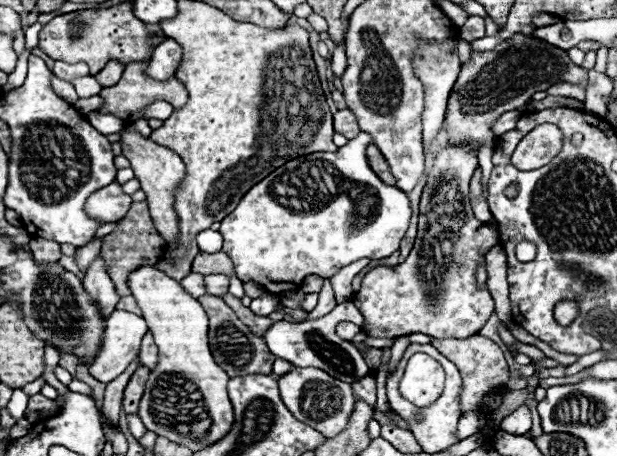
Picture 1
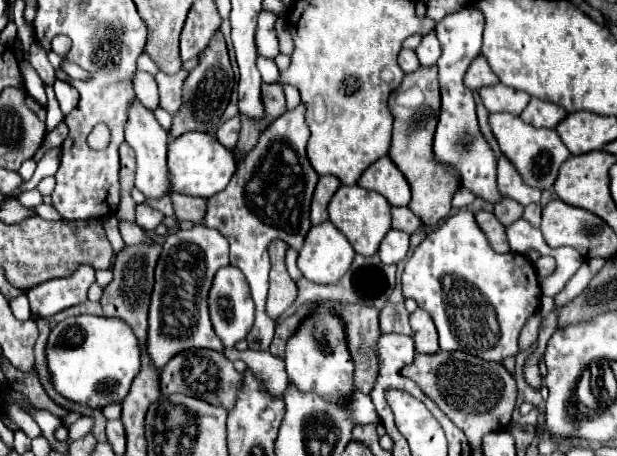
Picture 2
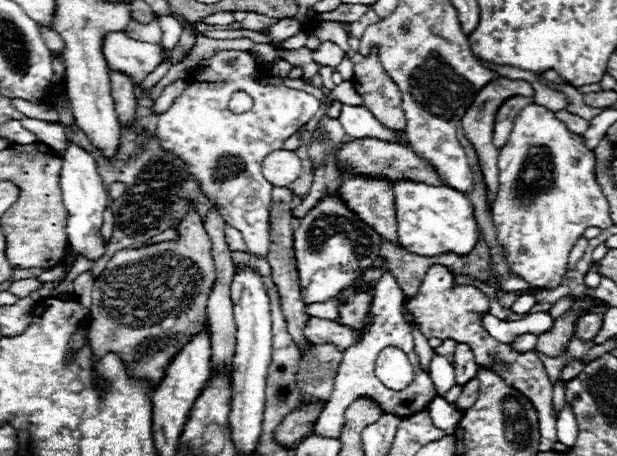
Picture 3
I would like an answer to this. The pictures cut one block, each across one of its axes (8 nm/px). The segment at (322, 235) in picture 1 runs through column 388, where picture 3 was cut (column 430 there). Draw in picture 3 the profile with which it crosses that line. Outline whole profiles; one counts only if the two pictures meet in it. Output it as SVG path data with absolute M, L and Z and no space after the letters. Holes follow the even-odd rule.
M396 182L394 188L396 200L396 228L402 246L420 256L436 256L442 252L470 254L476 246L476 220L472 214L472 204L468 198L448 186L428 186L418 182Z

